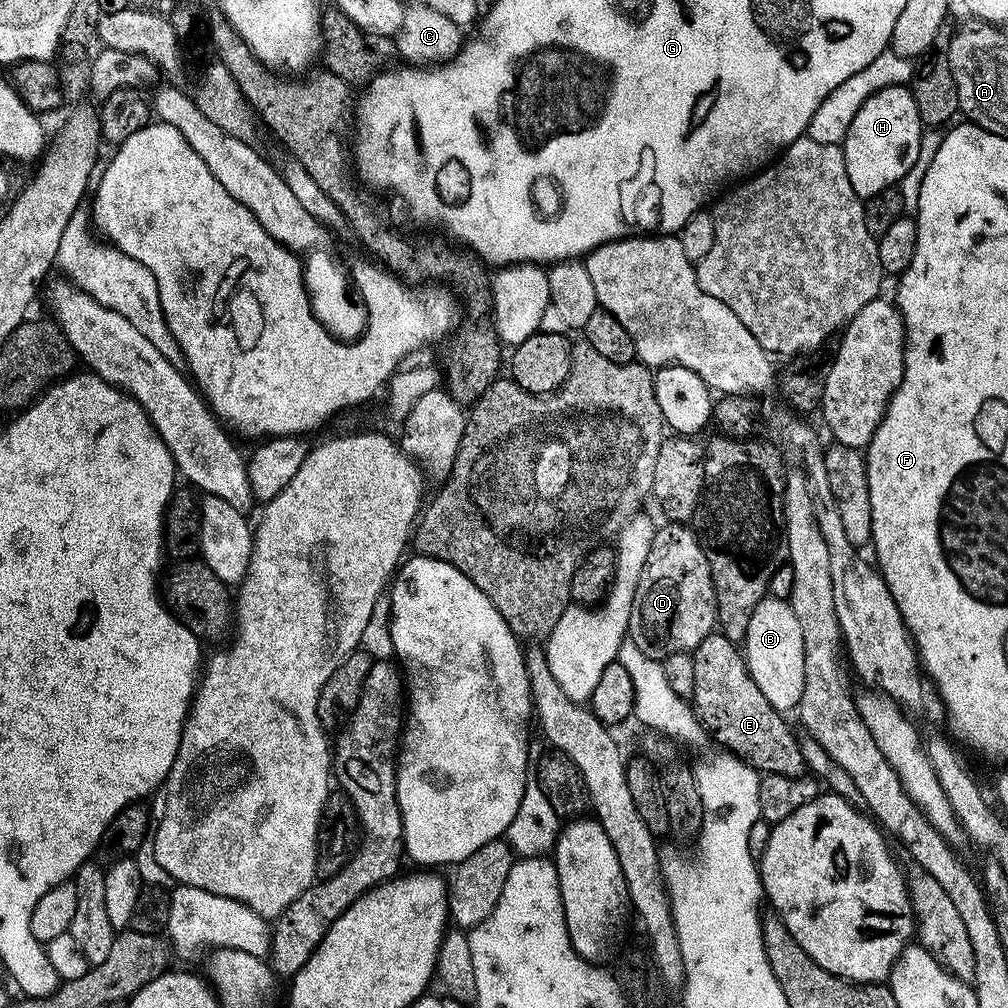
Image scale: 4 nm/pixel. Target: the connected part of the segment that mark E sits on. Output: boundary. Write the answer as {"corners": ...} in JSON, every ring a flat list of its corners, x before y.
{"corners":[[713,634,702,638,690,653,694,664,694,690,690,699,700,727,738,759,761,774,803,776,806,772,801,741,792,737,785,717,758,690,737,643]]}

